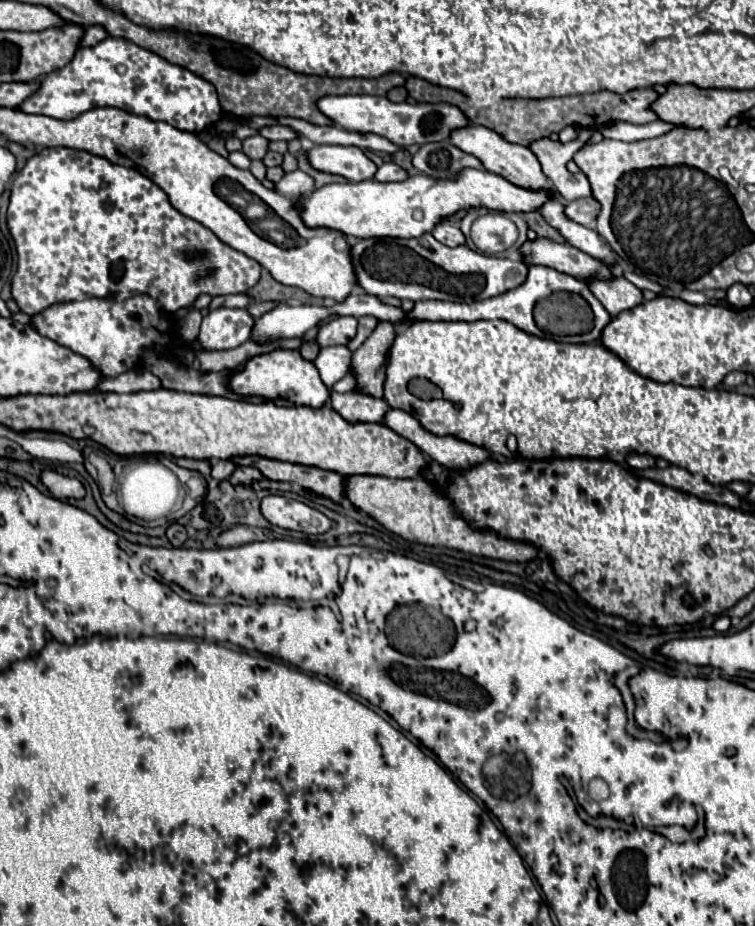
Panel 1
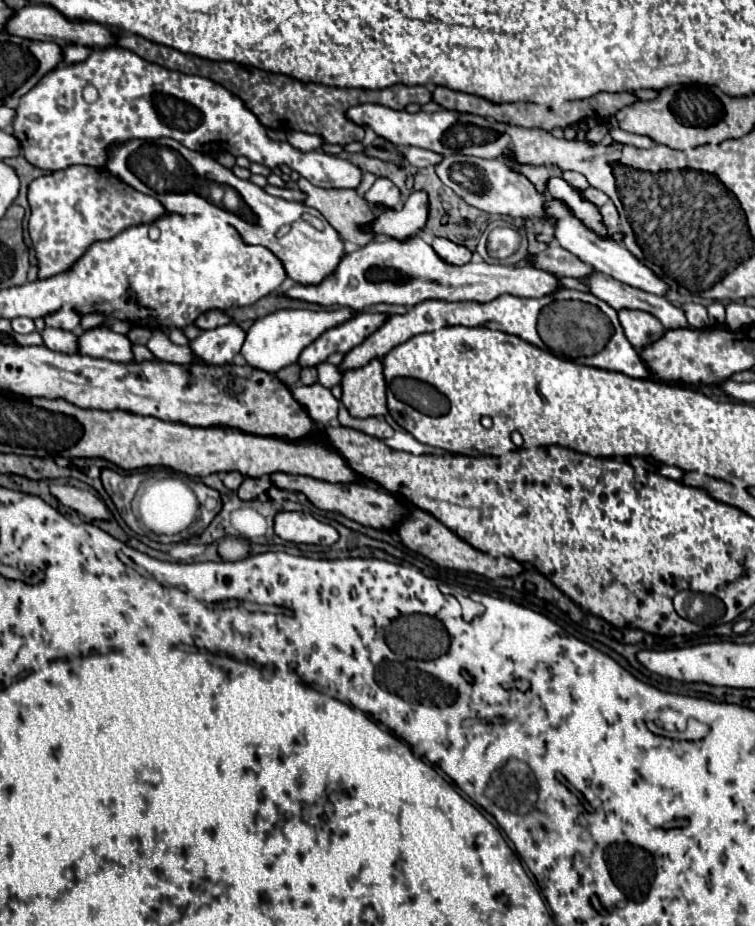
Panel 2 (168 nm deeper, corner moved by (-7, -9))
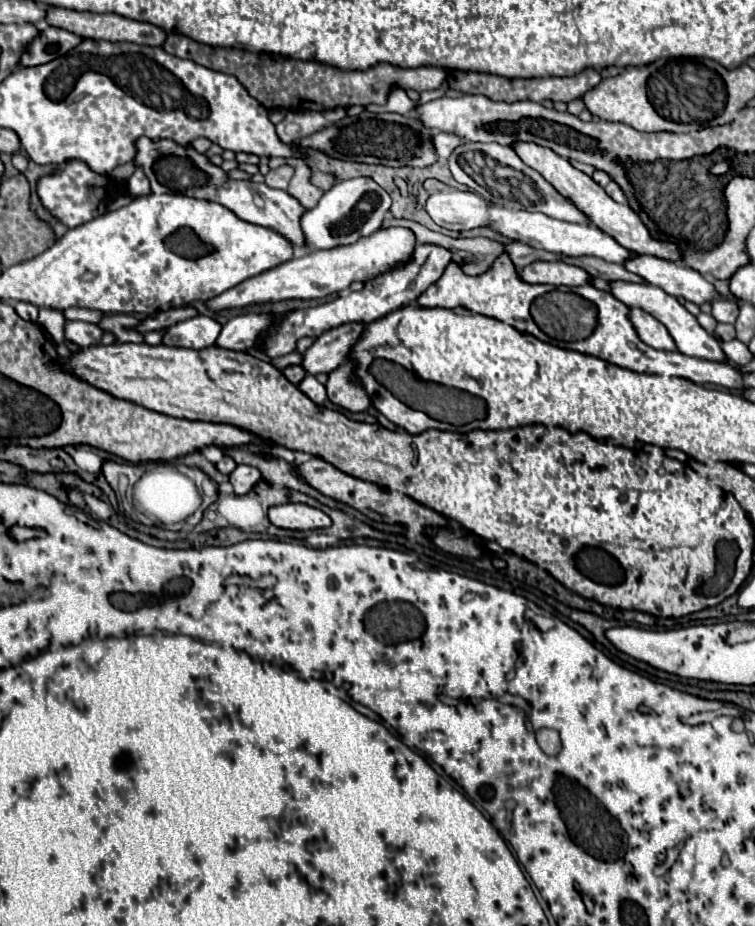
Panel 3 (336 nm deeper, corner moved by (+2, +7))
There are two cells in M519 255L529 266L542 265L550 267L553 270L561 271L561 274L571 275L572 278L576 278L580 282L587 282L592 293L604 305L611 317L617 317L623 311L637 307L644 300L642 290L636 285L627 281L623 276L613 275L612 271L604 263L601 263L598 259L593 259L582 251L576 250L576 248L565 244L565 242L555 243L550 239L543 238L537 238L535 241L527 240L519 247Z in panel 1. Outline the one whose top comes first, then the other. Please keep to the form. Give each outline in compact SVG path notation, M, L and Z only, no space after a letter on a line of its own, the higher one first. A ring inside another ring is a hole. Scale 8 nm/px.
M537 238L535 241L527 240L519 247L519 255L529 266L542 265L550 267L553 270L561 271L561 274L571 275L572 278L576 278L580 282L611 282L615 278L615 275L604 263L601 263L598 259L593 259L582 251L576 250L576 248L565 244L565 242L555 243L550 239L543 238Z
M615 276L611 282L591 281L587 285L611 317L637 307L644 300L642 290L623 276Z

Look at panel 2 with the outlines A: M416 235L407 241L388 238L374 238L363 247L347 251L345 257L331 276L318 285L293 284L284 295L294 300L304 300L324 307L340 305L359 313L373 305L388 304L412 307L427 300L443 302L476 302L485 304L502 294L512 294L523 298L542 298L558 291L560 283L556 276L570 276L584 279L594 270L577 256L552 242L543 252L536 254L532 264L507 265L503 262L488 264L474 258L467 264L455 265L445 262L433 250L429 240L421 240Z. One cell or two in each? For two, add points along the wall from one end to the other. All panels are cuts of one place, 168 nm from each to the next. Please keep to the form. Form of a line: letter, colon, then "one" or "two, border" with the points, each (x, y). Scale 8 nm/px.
A: two, border (531, 265), (544, 270), (556, 275)

